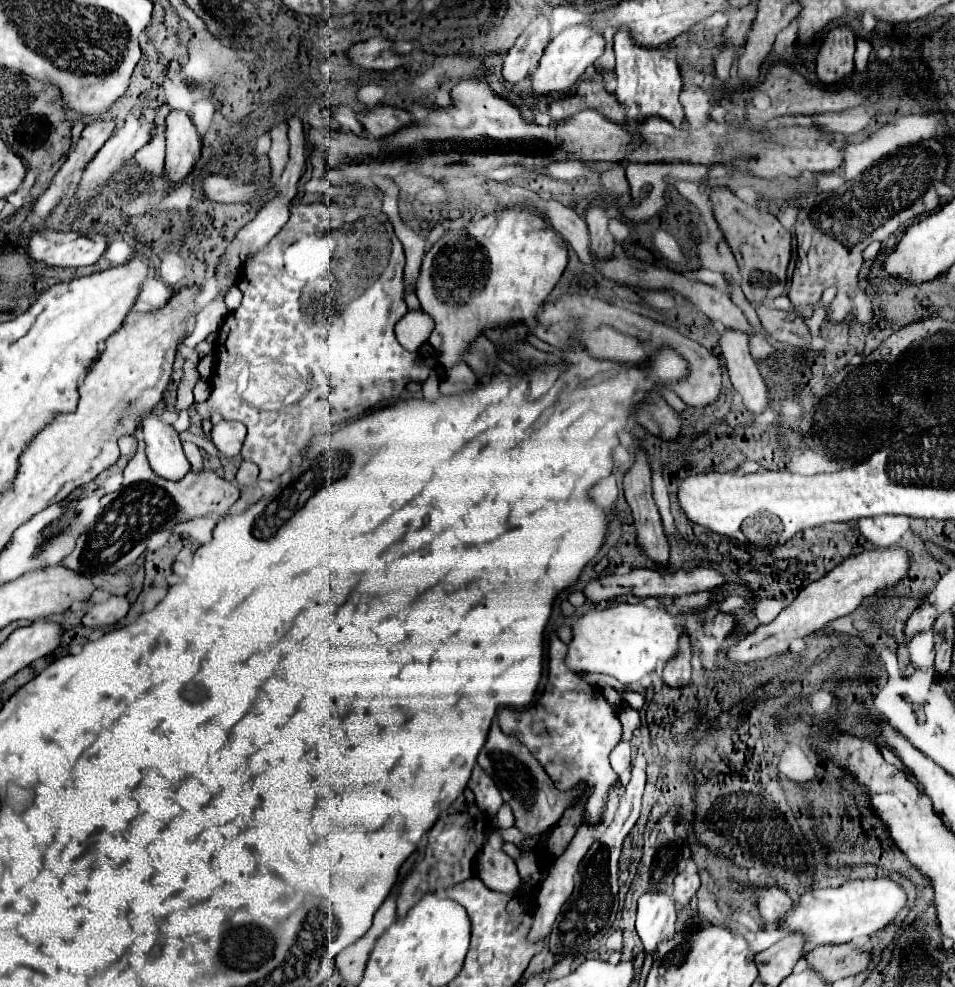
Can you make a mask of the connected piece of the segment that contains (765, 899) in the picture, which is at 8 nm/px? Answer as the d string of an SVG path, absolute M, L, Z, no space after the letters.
M778 886L754 888L754 900L762 920L768 924L776 924L776 920L780 920L792 908L792 898Z

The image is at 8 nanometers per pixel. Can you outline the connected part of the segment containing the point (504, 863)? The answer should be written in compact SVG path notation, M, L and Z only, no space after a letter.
M494 828L488 838L486 844L478 856L478 878L492 890L498 892L516 892L516 888L520 886L520 876L516 870L514 860L502 850L504 846L504 838L500 828Z

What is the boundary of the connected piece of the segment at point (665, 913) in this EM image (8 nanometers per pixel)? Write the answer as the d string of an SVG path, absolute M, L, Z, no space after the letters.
M644 894L638 900L636 930L648 954L656 952L658 942L676 934L676 904L668 894Z

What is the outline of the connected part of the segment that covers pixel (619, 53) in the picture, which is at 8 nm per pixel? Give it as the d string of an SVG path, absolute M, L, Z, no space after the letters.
M620 28L614 36L614 52L616 52L616 76L618 76L618 88L616 88L616 100L626 106L626 116L630 122L644 122L650 116L658 116L680 128L684 124L684 108L680 104L680 92L682 92L682 80L678 62L664 56L660 50L650 50L644 46L638 46L626 28Z

